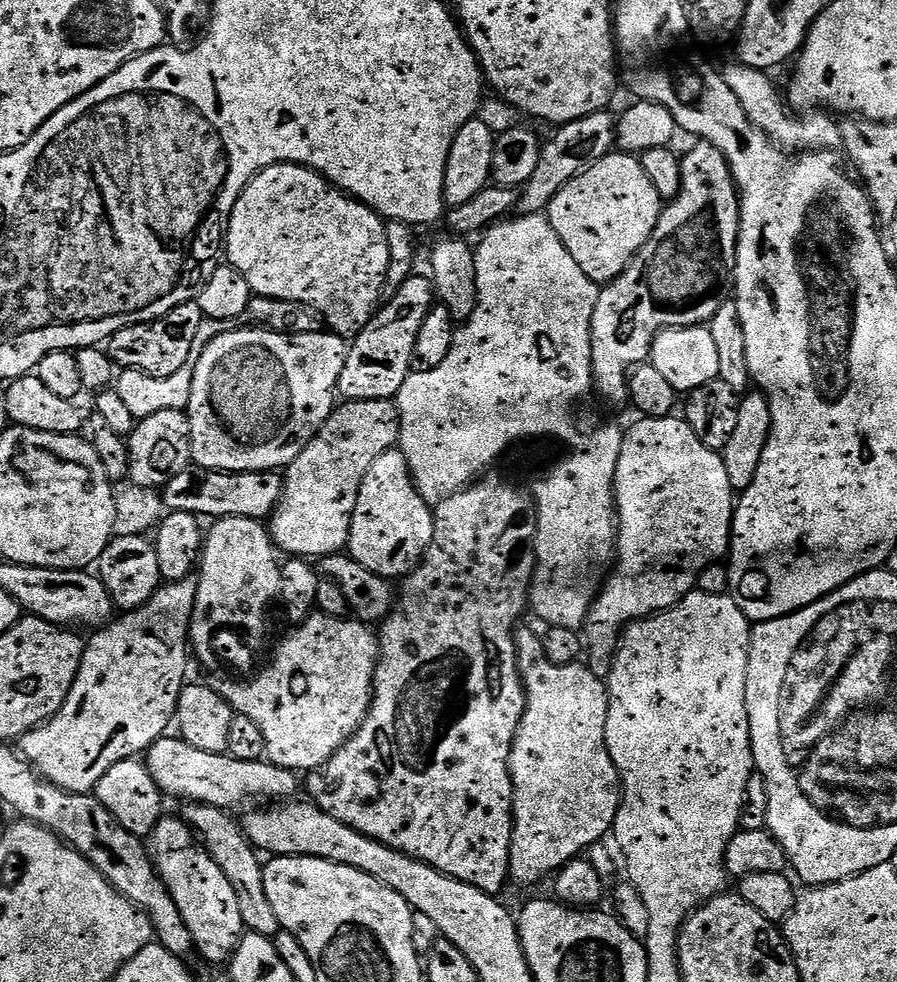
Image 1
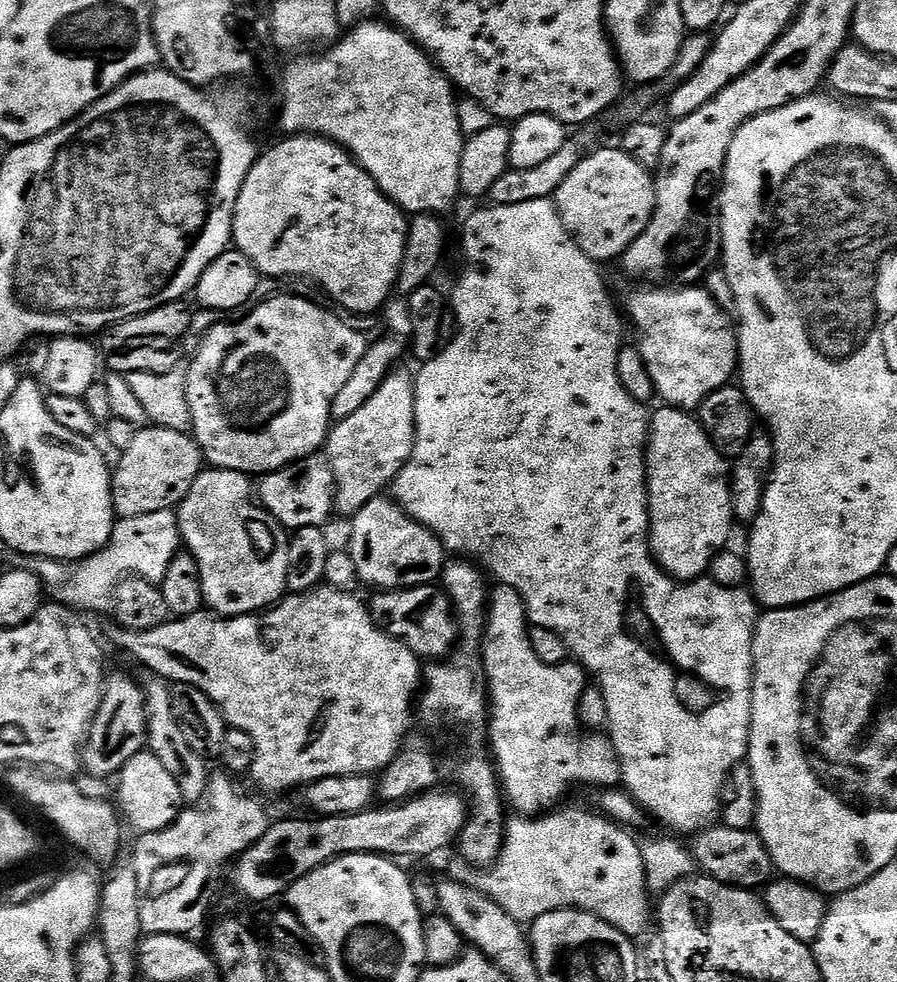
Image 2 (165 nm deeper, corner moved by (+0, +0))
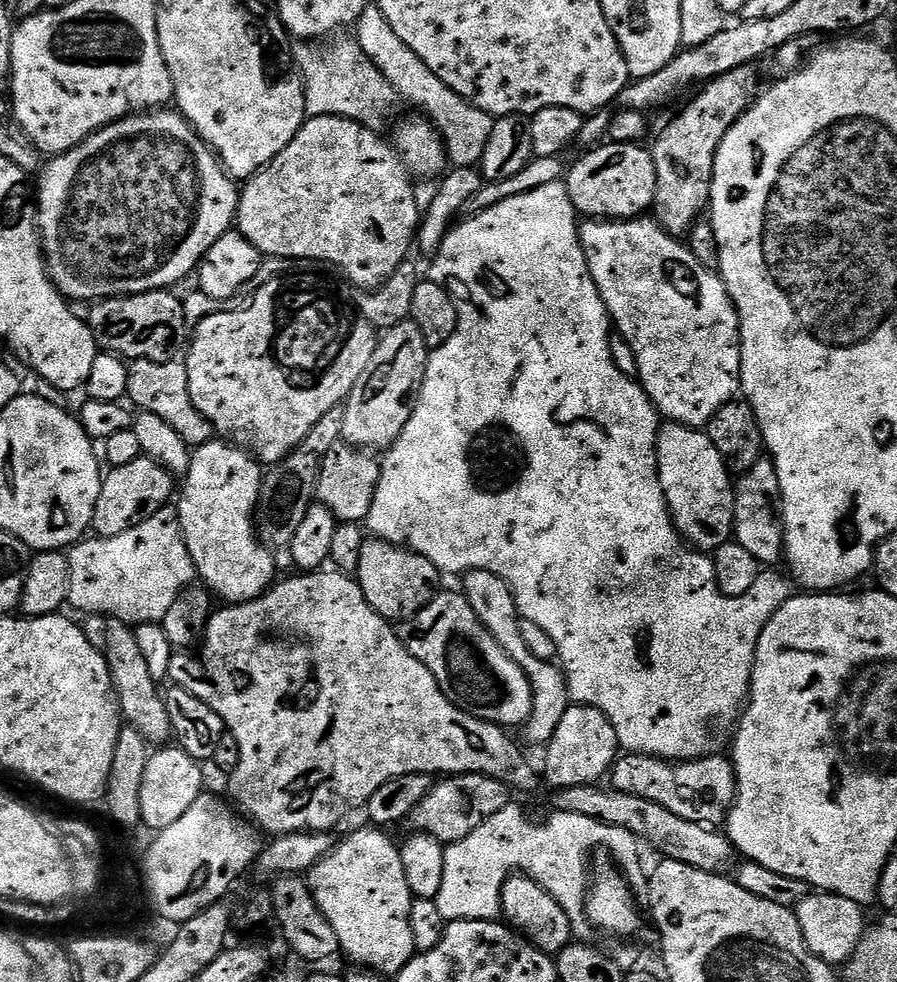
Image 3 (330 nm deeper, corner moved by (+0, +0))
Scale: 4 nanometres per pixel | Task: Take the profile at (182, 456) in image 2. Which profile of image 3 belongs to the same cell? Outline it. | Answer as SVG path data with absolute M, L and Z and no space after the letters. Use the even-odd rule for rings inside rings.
M141 458L134 462L129 462L127 466L118 466L111 469L103 477L100 485L100 493L98 494L98 506L94 506L94 518L92 519L91 531L97 537L107 538L109 536L117 536L126 530L130 530L134 526L138 526L146 518L150 518L154 514L158 514L162 509L169 507L171 498L174 496L174 488L172 492L172 483L174 477L172 473L166 471L158 462Z

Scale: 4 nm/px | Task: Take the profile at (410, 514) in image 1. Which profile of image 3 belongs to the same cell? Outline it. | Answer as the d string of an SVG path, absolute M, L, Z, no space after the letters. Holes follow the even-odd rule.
M375 538L365 539L362 558L358 558L354 576L366 602L370 602L372 609L389 622L403 622L414 618L418 610L422 610L436 597L442 580L442 574L434 566L434 562L406 547Z

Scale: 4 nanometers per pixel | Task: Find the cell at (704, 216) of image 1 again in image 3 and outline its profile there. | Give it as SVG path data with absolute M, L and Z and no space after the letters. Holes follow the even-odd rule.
M752 66L730 70L730 74L722 74L717 80L708 81L707 84L703 85L702 90L695 93L697 96L661 130L656 145L651 145L650 151L654 158L654 170L658 174L654 220L668 235L677 238L687 237L693 226L703 217L700 215L703 212L705 215L712 198L712 175L714 174L716 152L726 138L726 134L738 122L740 115L748 111L754 103L754 97L758 92L756 70Z

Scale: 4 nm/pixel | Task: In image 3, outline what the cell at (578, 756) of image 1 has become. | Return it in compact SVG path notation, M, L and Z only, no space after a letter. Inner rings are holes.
M474 570L463 573L463 580L462 594L470 602L474 614L478 614L482 626L486 626L486 630L494 634L494 642L498 642L498 646L502 646L502 650L506 650L506 654L510 654L510 658L514 658L514 662L522 666L526 678L530 678L534 706L530 718L522 726L522 733L524 732L525 738L532 744L547 745L554 730L558 730L558 722L562 722L562 714L566 714L570 703L568 679L564 677L563 667L542 658L534 658L534 654L530 654L530 649L527 648L526 642L522 642L522 634L518 631L522 617L516 608L512 587L502 582L498 574L490 574L486 570Z

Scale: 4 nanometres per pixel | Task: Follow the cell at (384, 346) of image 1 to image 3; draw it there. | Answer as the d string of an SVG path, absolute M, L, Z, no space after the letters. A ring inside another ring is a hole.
M337 410L330 414L322 414L318 422L302 438L302 442L292 453L271 465L264 472L264 481L260 487L260 500L256 504L254 523L261 544L273 549L287 549L291 545L302 518L306 518L306 510L313 504L316 494L316 483L320 477L320 466L324 463L326 454L341 443L343 411Z

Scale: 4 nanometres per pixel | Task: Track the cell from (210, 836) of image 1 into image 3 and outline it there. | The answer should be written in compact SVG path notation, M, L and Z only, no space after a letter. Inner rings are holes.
M93 614L83 617L82 627L90 646L94 646L94 650L98 650L104 656L112 684L116 687L120 715L126 724L136 730L149 745L167 745L173 739L170 714L166 714L161 685L146 666L146 658L138 647L135 631L118 618Z

